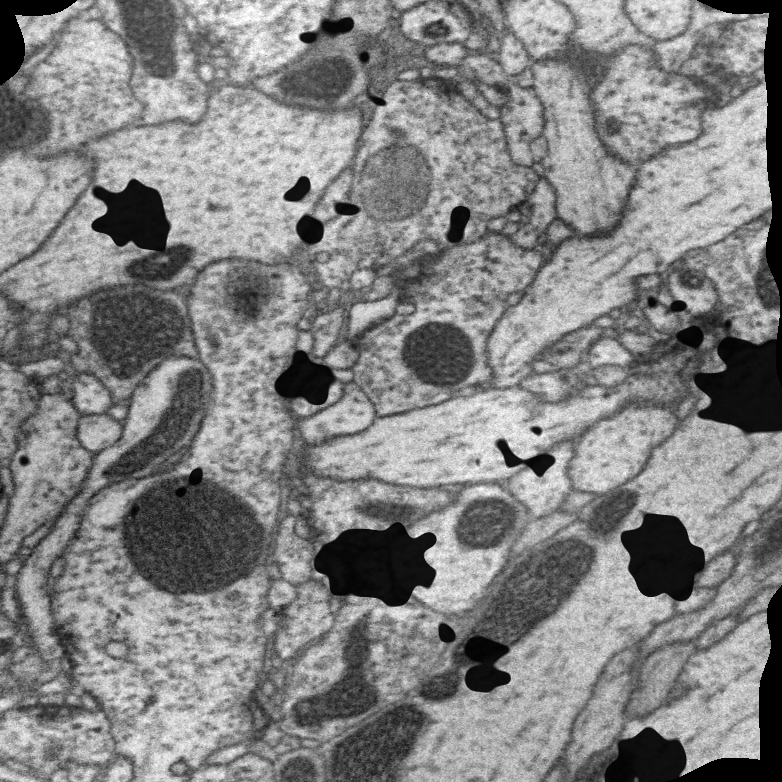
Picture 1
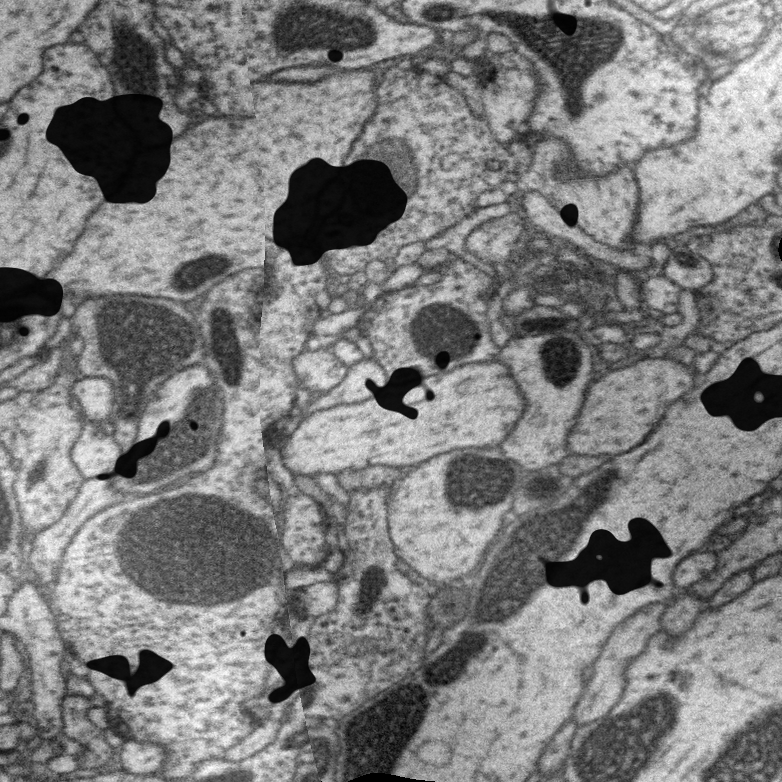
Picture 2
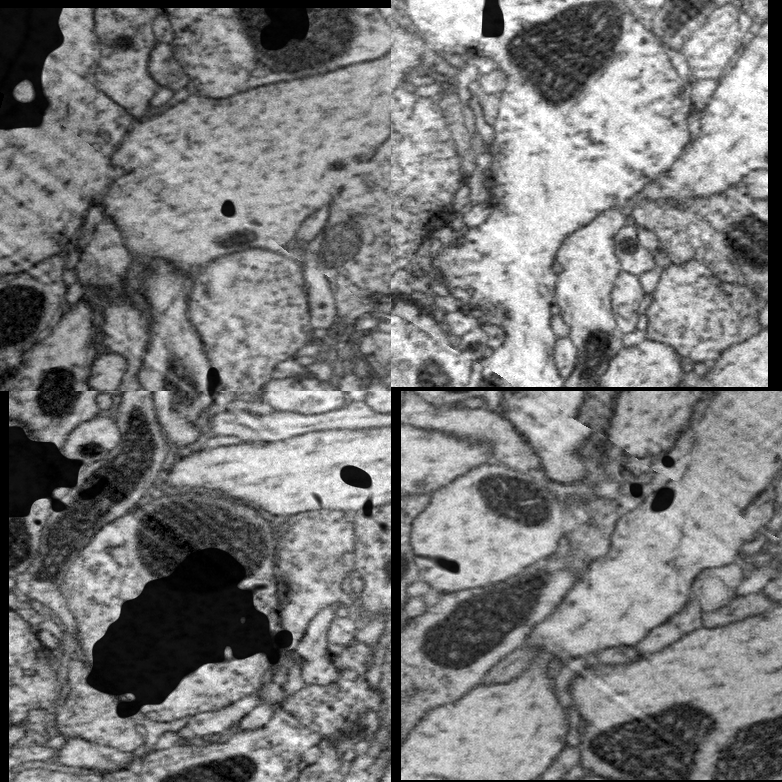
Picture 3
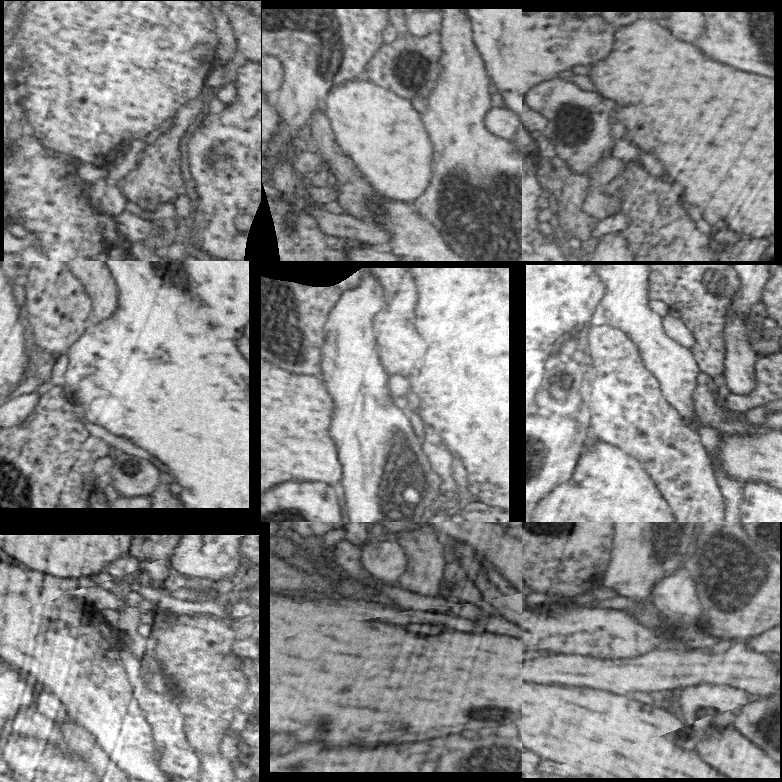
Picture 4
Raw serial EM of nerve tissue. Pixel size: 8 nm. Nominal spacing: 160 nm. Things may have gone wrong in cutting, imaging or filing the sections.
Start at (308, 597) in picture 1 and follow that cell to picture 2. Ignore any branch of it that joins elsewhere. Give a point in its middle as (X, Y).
(315, 601)

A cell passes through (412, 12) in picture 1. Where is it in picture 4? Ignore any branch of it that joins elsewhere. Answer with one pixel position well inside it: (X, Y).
(165, 371)

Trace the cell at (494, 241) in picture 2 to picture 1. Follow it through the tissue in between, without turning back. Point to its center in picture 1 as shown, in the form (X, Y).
(544, 210)

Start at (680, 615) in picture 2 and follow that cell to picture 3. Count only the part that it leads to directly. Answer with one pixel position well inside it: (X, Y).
(743, 607)

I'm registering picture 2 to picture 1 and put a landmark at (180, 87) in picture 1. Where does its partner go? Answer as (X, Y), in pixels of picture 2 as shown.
(175, 115)

